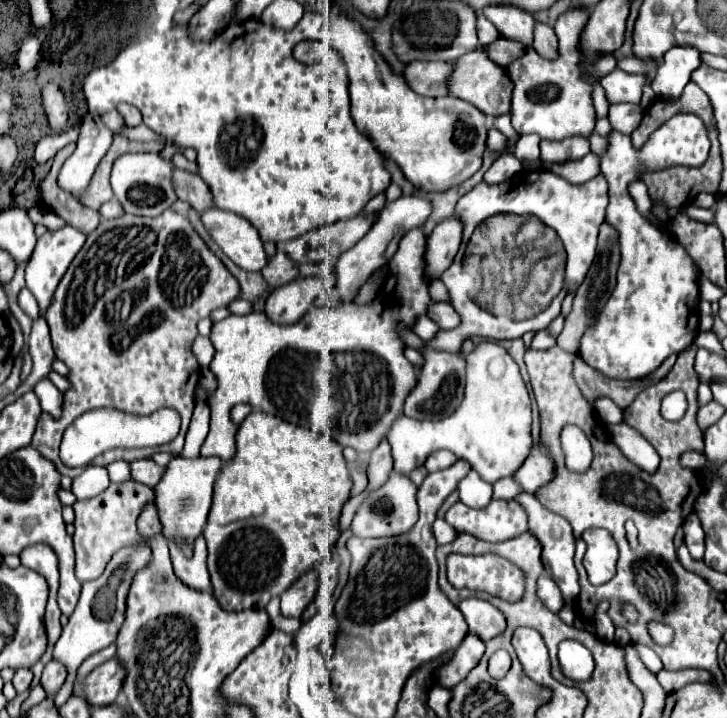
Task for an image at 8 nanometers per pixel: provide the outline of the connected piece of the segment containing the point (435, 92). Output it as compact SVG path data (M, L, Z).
M416 61L408 63L404 77L408 85L424 97L446 97L452 63L448 61Z

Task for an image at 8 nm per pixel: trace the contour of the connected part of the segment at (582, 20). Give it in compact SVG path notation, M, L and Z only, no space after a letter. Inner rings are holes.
M570 7L556 21L556 35L560 43L560 57L554 61L540 59L530 47L516 63L508 65L508 75L514 83L512 97L512 125L518 135L536 133L542 139L562 141L568 137L590 137L596 125L596 111L592 103L592 83L600 81L616 69L613 55L601 56L588 71L582 71L580 35L588 23L590 11L584 7Z

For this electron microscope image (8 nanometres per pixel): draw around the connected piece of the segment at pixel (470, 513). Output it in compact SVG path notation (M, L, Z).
M494 499L484 509L470 509L464 503L456 503L448 509L444 519L452 523L456 531L490 543L500 543L528 531L526 511L516 501Z

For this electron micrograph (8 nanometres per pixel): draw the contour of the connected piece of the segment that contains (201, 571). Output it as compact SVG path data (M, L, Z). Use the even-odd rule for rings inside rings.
M196 537L192 541L192 555L186 557L184 551L172 541L170 547L170 559L176 577L190 589L196 591L210 591L210 577L206 569L206 541L204 537Z

